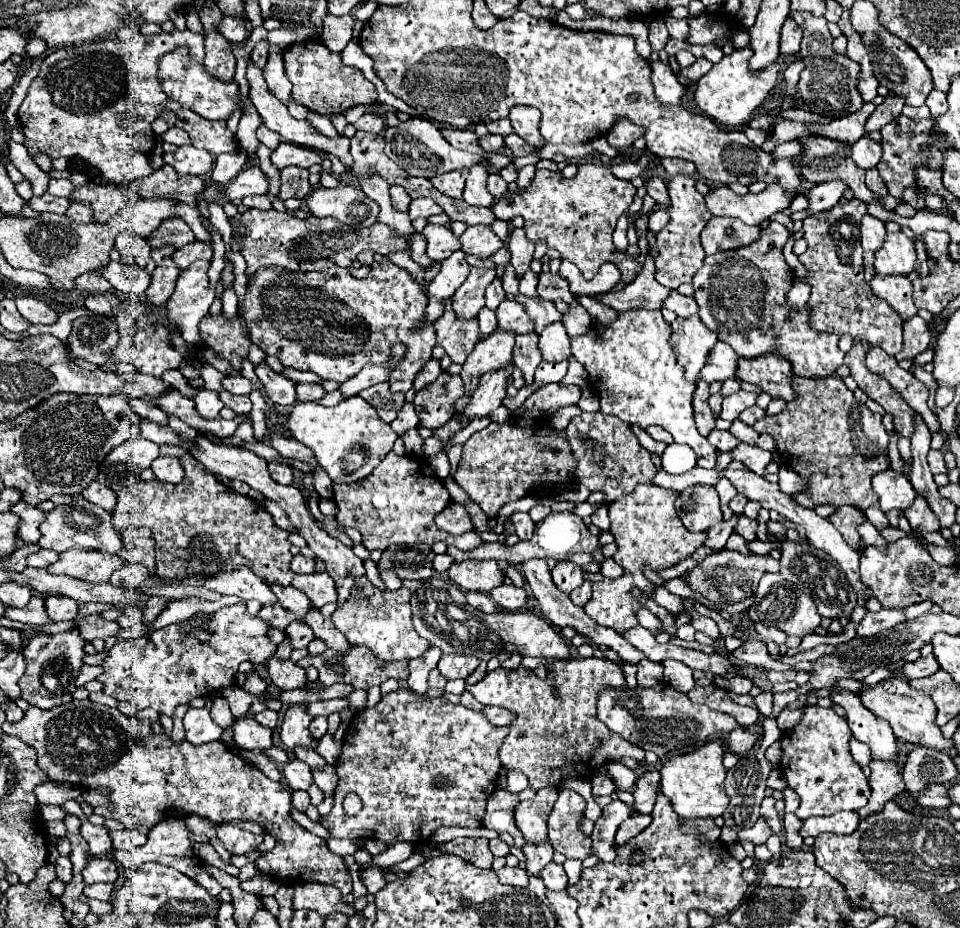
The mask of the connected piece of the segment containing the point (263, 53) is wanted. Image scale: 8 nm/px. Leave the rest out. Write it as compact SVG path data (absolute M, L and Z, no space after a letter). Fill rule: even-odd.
M259 42L259 44L255 46L255 50L251 52L251 62L253 62L255 66L263 68L265 62L267 62L267 50L269 50L269 44L267 44L267 42Z

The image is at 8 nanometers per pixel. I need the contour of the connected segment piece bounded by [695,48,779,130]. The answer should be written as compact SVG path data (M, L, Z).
M751 48L735 50L731 56L723 56L721 62L713 64L713 68L697 80L695 86L695 102L697 106L719 126L727 130L739 130L753 114L753 110L765 100L771 88L777 84L779 64L773 62L769 70L763 72L749 72L747 62L751 58Z

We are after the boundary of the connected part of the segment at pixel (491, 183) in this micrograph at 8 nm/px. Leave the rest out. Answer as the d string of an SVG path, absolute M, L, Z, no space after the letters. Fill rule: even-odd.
M489 174L487 178L487 188L495 198L501 198L507 192L507 182L499 174Z

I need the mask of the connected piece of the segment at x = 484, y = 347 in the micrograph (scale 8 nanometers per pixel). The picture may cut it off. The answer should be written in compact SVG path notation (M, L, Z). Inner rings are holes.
M495 328L485 340L477 342L473 352L467 356L463 364L463 384L465 384L465 396L459 404L455 404L455 412L463 408L463 402L471 396L471 390L475 390L475 382L479 382L479 376L491 370L501 370L513 364L513 346L515 346L515 334L511 330Z

